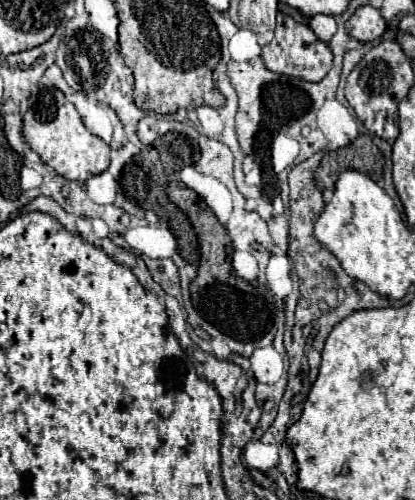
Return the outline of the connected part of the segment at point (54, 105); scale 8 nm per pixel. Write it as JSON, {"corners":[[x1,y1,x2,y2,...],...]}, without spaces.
{"corners":[[41,88,39,94,31,98,29,110,23,116,23,136,45,164,67,180,85,182,109,168,109,146,83,126,75,106,67,102,65,94,57,88]]}

